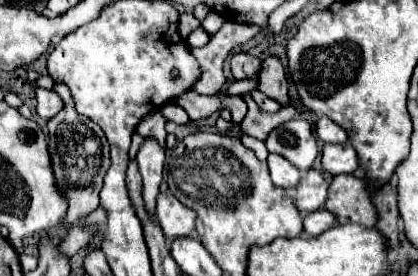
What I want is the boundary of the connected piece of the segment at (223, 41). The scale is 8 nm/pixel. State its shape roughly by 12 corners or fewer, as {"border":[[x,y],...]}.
{"border":[[226,20],[204,48],[190,48],[202,68],[194,92],[218,94],[222,62],[262,28]]}

